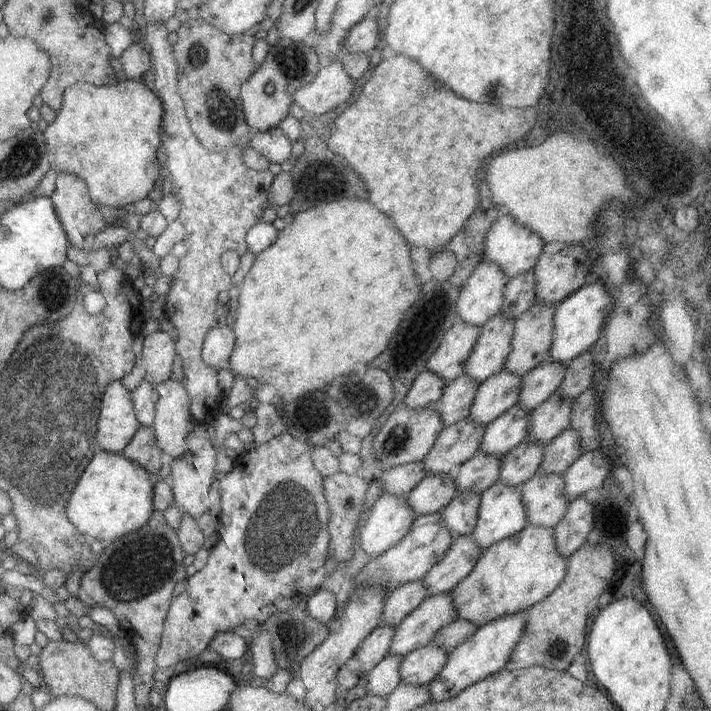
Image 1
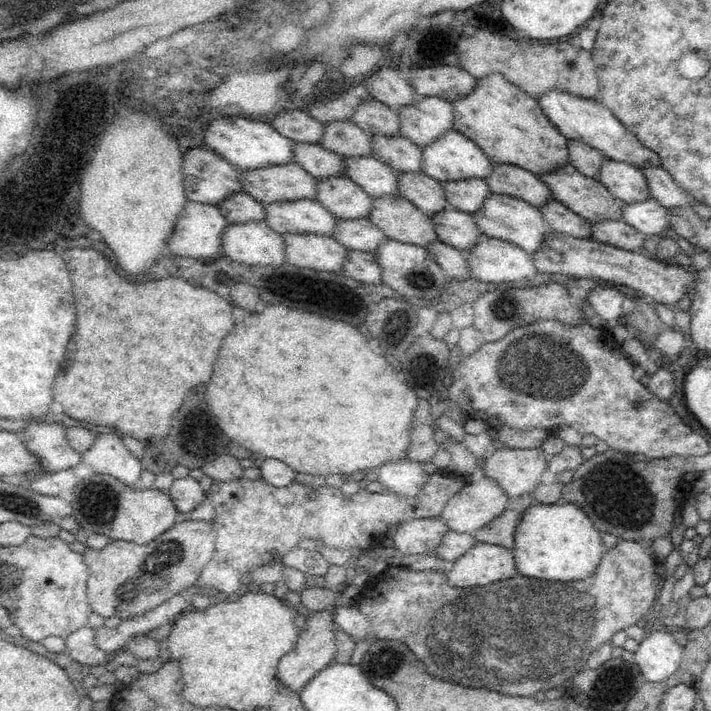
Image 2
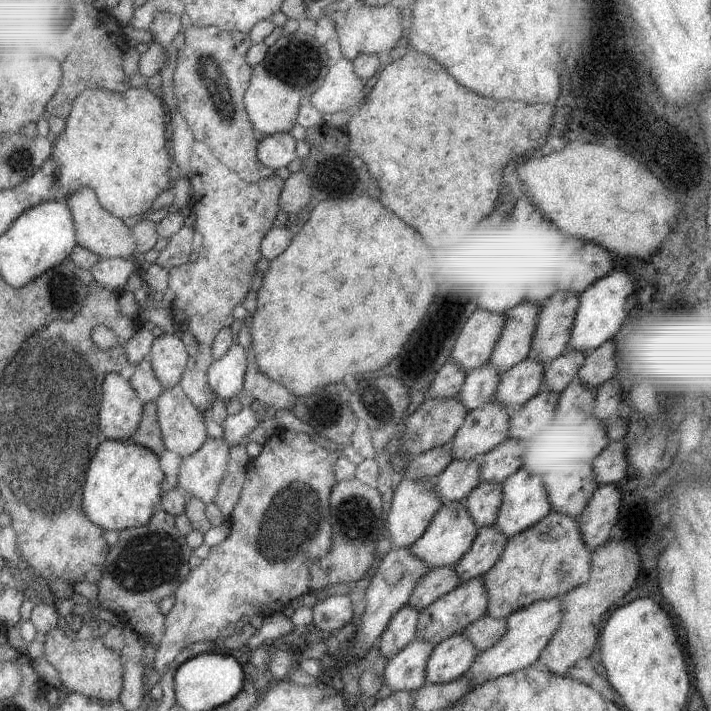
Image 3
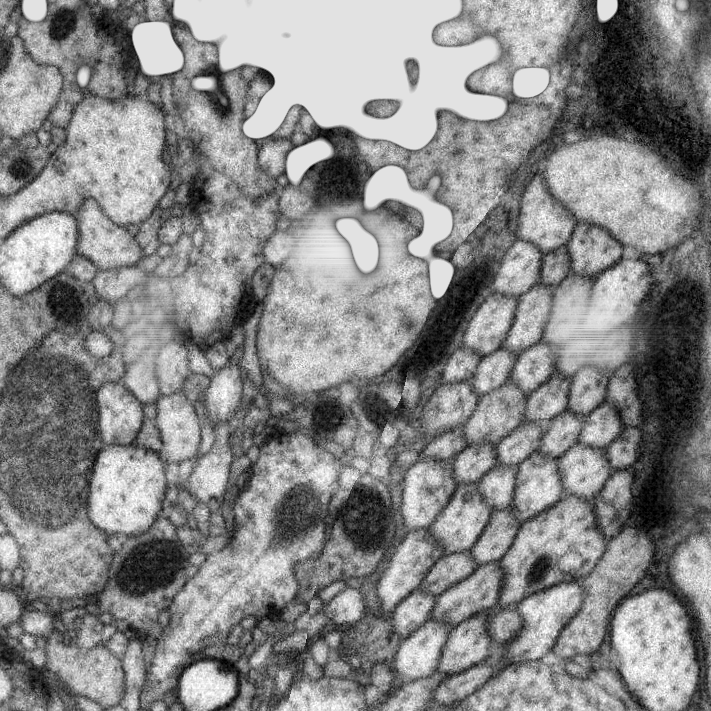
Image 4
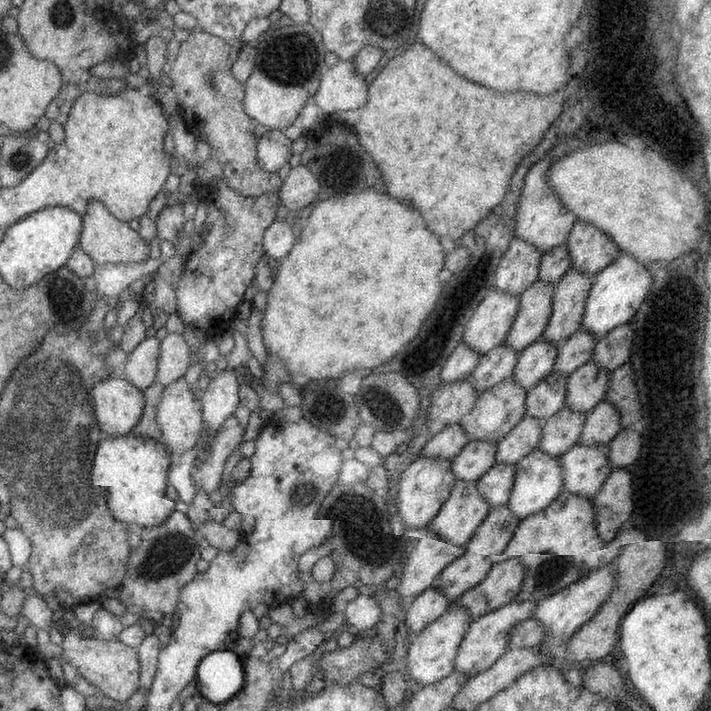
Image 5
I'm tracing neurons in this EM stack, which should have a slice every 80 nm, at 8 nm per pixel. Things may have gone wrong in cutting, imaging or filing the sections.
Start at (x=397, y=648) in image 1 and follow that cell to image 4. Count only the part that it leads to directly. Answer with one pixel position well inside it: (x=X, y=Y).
(x=476, y=595)

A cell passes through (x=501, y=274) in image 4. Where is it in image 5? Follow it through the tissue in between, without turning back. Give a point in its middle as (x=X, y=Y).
(x=518, y=268)

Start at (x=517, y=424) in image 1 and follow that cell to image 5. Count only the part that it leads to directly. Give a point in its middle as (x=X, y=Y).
(x=548, y=395)

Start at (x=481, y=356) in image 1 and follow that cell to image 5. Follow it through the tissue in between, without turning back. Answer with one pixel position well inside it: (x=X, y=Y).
(x=536, y=301)

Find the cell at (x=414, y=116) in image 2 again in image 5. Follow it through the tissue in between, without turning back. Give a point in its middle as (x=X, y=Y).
(x=584, y=467)

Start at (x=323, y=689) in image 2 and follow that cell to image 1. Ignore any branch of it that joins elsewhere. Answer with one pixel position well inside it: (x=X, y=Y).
(x=28, y=239)

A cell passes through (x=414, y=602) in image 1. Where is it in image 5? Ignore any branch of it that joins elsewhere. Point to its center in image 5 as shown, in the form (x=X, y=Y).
(x=470, y=569)

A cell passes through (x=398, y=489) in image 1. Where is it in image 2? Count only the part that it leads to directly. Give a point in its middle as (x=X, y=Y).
(x=455, y=262)

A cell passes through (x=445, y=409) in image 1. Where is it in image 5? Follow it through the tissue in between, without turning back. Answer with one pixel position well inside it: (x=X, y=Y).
(x=497, y=364)

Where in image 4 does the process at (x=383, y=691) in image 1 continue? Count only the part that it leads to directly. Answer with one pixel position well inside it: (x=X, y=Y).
(x=417, y=656)

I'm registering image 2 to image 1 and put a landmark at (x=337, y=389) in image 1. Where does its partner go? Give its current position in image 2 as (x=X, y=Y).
(x=398, y=358)

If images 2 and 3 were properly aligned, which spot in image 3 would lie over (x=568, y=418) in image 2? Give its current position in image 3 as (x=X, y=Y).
(x=230, y=538)

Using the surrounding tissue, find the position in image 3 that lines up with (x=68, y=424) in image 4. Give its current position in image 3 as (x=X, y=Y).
(x=71, y=417)

